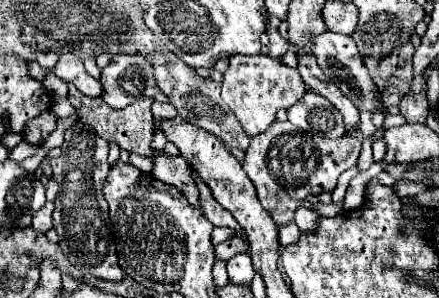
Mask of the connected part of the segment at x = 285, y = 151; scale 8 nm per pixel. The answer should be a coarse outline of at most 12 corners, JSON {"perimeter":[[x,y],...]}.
{"perimeter":[[289,121],[251,139],[243,171],[277,225],[335,189],[361,143]]}

